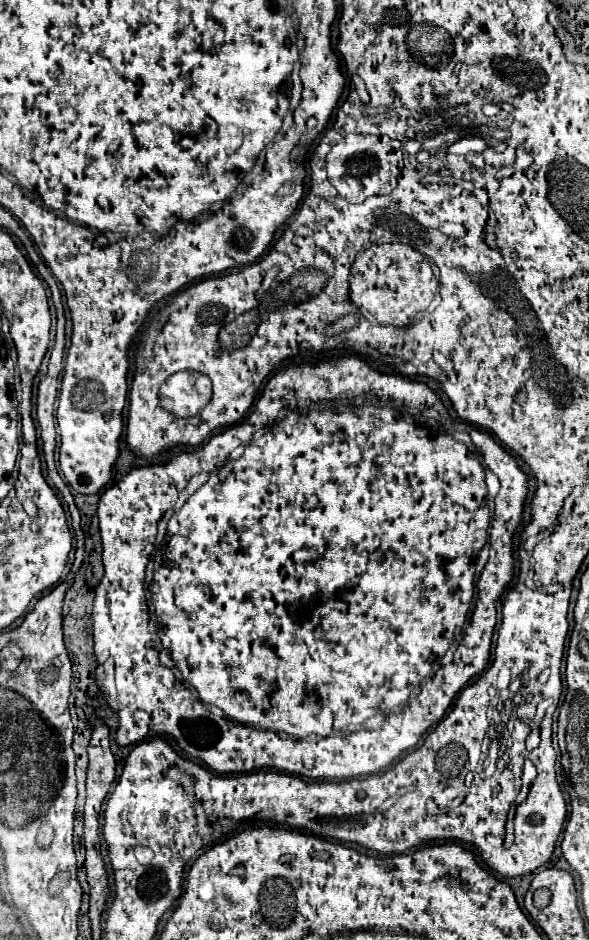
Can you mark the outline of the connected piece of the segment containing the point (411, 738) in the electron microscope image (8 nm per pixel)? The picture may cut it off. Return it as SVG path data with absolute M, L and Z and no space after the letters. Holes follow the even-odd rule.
M344 355L344 357L334 357L334 359L320 359L320 361L318 361L318 363L306 363L306 361L304 361L304 363L292 363L292 365L288 365L288 367L284 367L284 369L280 369L280 371L276 371L276 373L274 373L274 375L272 375L272 377L270 377L270 379L268 379L268 383L266 383L266 387L264 387L264 391L262 391L262 395L260 395L260 399L258 399L258 403L256 403L256 409L254 409L254 411L252 411L252 413L250 413L250 415L248 415L248 417L246 417L246 419L242 419L242 423L240 423L240 425L234 425L234 427L230 427L230 429L226 429L226 431L222 431L222 433L218 433L218 435L214 435L214 437L212 437L212 439L210 439L210 441L206 441L206 443L204 443L204 445L200 445L200 447L198 447L198 449L196 449L196 451L190 451L190 453L184 453L184 455L174 455L174 457L170 457L170 459L166 459L166 461L164 461L164 463L162 463L162 465L160 465L160 467L158 467L158 465L154 465L154 463L152 463L152 465L148 465L148 467L136 467L136 469L132 469L132 471L130 471L130 473L126 473L126 475L124 475L124 477L122 477L122 479L120 479L120 481L118 481L118 483L116 483L116 485L112 485L112 487L108 487L108 489L106 489L106 491L104 491L104 493L102 493L102 495L100 495L100 501L98 501L98 519L100 519L100 536L101 536L101 541L102 541L102 546L103 546L103 551L102 551L102 562L103 562L103 566L104 566L104 577L102 577L102 581L100 581L100 585L98 585L98 587L96 587L96 599L94 599L94 613L92 613L92 621L94 621L94 653L96 653L96 659L98 659L98 663L100 663L100 665L98 665L98 667L96 667L96 685L98 685L98 689L100 689L100 691L102 691L102 695L104 695L104 699L106 699L106 703L108 703L108 705L110 705L110 707L112 707L112 709L114 709L114 711L116 711L116 713L118 713L118 719L120 719L120 721L118 721L118 727L116 727L116 733L114 733L114 741L116 741L116 743L118 743L118 745L120 745L120 747L124 747L124 745L130 745L130 743L138 743L138 741L142 741L142 739L146 739L146 737L152 737L152 733L154 733L154 735L162 735L162 733L164 733L164 735L172 735L172 737L174 737L174 739L176 739L176 743L178 743L178 745L180 745L180 749L182 749L182 751L184 751L184 753L188 753L188 755L192 755L192 757L196 757L196 759L198 759L198 760L201 760L201 761L202 761L202 762L203 762L203 763L204 763L204 765L205 765L205 766L206 766L206 767L207 767L207 766L208 766L208 768L209 768L209 769L211 769L211 770L212 770L212 771L214 771L214 772L215 772L215 773L217 773L217 774L219 774L219 775L228 775L228 774L234 774L234 773L236 773L236 774L241 774L241 773L248 773L248 771L254 771L254 769L268 769L268 767L270 767L270 769L273 769L273 770L276 770L276 771L282 771L282 773L287 773L287 774L292 774L292 775L294 775L294 776L300 776L300 777L307 777L307 778L308 778L308 779L354 779L354 777L356 777L356 778L360 778L360 777L364 777L364 776L368 776L368 775L372 775L372 774L378 774L378 773L380 773L380 772L383 772L383 771L384 771L384 769L386 769L386 767L390 767L390 765L392 765L392 763L394 763L394 761L395 761L395 760L397 760L397 759L398 759L398 758L399 758L399 757L400 757L400 756L401 756L401 755L402 755L402 754L403 754L403 753L404 753L404 751L408 751L408 749L412 749L412 747L416 747L416 745L418 745L418 741L420 741L420 737L422 737L422 735L424 735L424 733L426 733L426 731L428 731L428 729L430 729L430 725L432 725L432 723L438 723L438 721L440 721L440 719L442 719L442 717L444 717L444 713L446 713L446 709L448 709L448 707L450 707L450 703L452 703L452 699L454 699L454 697L456 697L456 693L458 693L458 691L460 691L460 689L462 689L462 687L464 687L464 685L466 685L466 683L468 683L468 681L470 681L470 679L472 679L472 677L474 677L474 675L478 675L478 673L480 673L480 671L482 671L482 669L484 669L484 667L486 667L486 665L488 665L488 661L490 661L490 645L492 645L492 633L494 633L494 627L496 627L496 615L498 615L498 613L496 613L496 601L498 601L498 597L500 597L500 595L502 595L502 593L504 593L504 591L506 591L506 587L508 587L508 585L510 585L510 581L512 581L512 577L514 577L514 555L512 555L512 535L514 535L514 533L516 533L516 529L518 529L518 527L520 527L520 523L522 523L522 517L524 517L524 501L526 501L526 495L528 495L528 475L526 475L526 473L524 473L524 471L522 471L522 469L520 469L520 465L518 465L518 463L516 463L516 459L514 459L514 457L512 457L512 455L510 455L510 453L508 453L508 451L506 451L506 449L504 449L504 447L502 447L502 445L498 445L498 441L496 441L496 439L494 439L494 437L492 437L492 435L490 435L490 433L486 433L486 431L480 431L480 429L470 429L470 437L472 437L472 443L474 443L474 447L476 447L476 451L478 451L478 453L480 453L480 455L484 455L484 463L486 463L486 467L488 467L488 469L490 469L490 471L494 471L494 473L496 473L496 475L498 475L498 479L500 479L500 484L501 484L501 489L500 489L500 493L498 493L498 495L496 495L496 497L495 497L495 500L494 500L494 510L493 510L493 513L492 513L492 517L491 517L491 524L490 524L490 509L488 509L488 489L486 489L486 477L484 477L484 465L482 465L482 463L480 463L480 455L478 455L478 453L476 453L476 451L470 451L470 449L468 449L468 447L466 447L466 445L464 445L464 443L462 443L462 441L454 441L454 437L452 437L452 435L446 435L446 433L430 433L430 431L428 431L428 429L426 429L426 427L420 427L420 425L418 425L418 423L416 423L416 419L414 419L414 417L412 417L412 415L408 415L408 417L406 417L406 411L398 411L398 409L392 409L392 407L390 407L390 405L384 405L384 403L372 403L372 401L368 401L368 399L366 399L366 401L364 401L364 403L362 403L362 405L352 405L352 403L354 403L354 399L356 399L356 397L368 397L368 399L384 399L384 401L390 401L390 399L394 399L394 401L396 401L396 403L398 403L398 407L400 407L400 408L403 408L403 409L405 409L405 410L408 410L408 409L409 409L409 408L416 408L416 409L419 409L419 410L420 410L420 411L424 411L424 410L427 410L427 409L429 409L429 408L432 408L432 409L435 409L435 410L436 410L436 411L437 411L437 412L439 412L439 413L442 413L442 412L446 412L446 409L445 409L445 407L444 407L444 406L443 406L443 405L441 405L441 401L440 401L440 399L438 399L438 395L436 395L436 393L434 393L434 391L432 391L432 389L430 389L430 387L428 387L428 385L426 385L426 383L420 383L420 381L414 381L414 379L408 379L408 377L402 377L402 375L390 375L390 373L380 373L380 371L376 371L376 369L372 369L372 367L370 367L370 365L368 365L368 363L366 363L366 361L362 361L362 359L360 359L360 357L358 357L358 355ZM322 399L326 399L326 401L334 401L334 403L336 403L336 407L346 407L346 405L350 405L350 407L346 407L346 409L342 409L342 411L338 411L338 409L334 409L334 407L320 407L320 405L318 405L318 407L310 407L310 409L308 409L308 405L310 405L310 403L312 403L312 401L322 401ZM284 407L288 407L288 409L300 409L300 411L288 411L288 413L286 413L286 417L284 417L284 419L278 419L278 411L280 411L280 409L284 409ZM262 427L266 427L266 429L264 429L264 435L260 435L260 437L256 437L256 439L252 439L252 435L254 435L254 433L256 433L256 431L258 431L258 429L262 429ZM238 445L246 445L246 449L244 449L244 453L242 453L242 457L240 457L240 459L234 459L234 461L228 461L228 455L230 455L230 453L232 453L232 451L234 451L234 449L236 449L236 447L238 447ZM202 471L212 471L212 473L210 473L210 479L208 479L208 481L206 481L206 483L204 483L204 485L202 485L202 487L200 487L200 489L198 489L198 491L196 491L196 493L192 493L192 495L190 495L190 497L188 497L188 499L186 499L186 503L184 503L184 505L182 505L182 509L178 509L178 511L174 511L174 515L172 515L172 517L170 517L170 521L168 521L168 527L166 527L166 537L164 537L164 541L162 541L162 545L160 545L160 549L156 549L156 525L158 525L158 521L160 521L160 517L162 517L162 513L164 513L164 511L168 511L168 509L172 509L172 507L174 507L174 505L176 505L176 499L178 499L178 493L180 493L180 491L182 491L182 489L184 489L184 487L186 487L186 483L188 483L188 479L190 479L190 477L192 477L192 475L196 475L196 473L202 473ZM488 527L490 527L490 559L488 559L488 563L486 563L486 567L484 567L484 569L482 569L482 573L480 573L480 579L478 579L478 585L476 585L476 587L478 587L478 591L476 591L476 601L474 601L474 611L472 611L472 617L470 617L470 625L468 625L468 629L466 629L466 631L464 631L464 639L462 639L462 647L458 647L458 651L456 651L456 653L454 653L454 661L452 661L452 663L450 663L450 665L444 665L444 667L442 667L442 669L440 669L440 671L438 671L438 673L436 673L436 675L434 675L434 679L426 679L426 677L428 677L428 675L432 675L432 671L433 671L433 674L434 674L434 673L435 673L435 672L436 672L436 671L437 671L437 669L438 669L438 668L439 668L439 665L440 665L440 659L442 659L442 657L444 657L444 653L446 653L446 651L448 651L448 649L450 649L450 645L452 645L452 643L454 643L454 639L456 639L456 637L458 637L458 635L460 635L460 631L462 631L462 627L464 627L464 623L466 623L466 617L468 617L468 609L470 609L470 603L472 603L472 599L474 599L474 575L476 575L476 567L472 567L472 565L474 565L474 561L476 561L476 557L478 557L478 553L480 553L480 549L482 549L482 547L484 547L484 545L486 545L486 537L488 537ZM150 557L152 557L152 561L154 561L154 577L152 577L152 583L150 583L150 603L152 603L152 605L154 605L154 615L156 615L156 621L158 621L158 637L160 637L160 641L162 641L162 647L164 647L164 649L166 649L166 651L168 651L168 655L170 655L170 657L172 657L172 661L174 661L174 665L176 665L176 669L178 669L178 671L180 671L180 673L182 673L182 679L184 679L184 681L186 681L186 683L190 683L190 685L192 685L192 687L194 687L194 689L196 689L196 691L198 691L198 695L200 695L200 699L202 699L202 703L206 703L206 705L214 705L214 707L218 707L218 709L222 709L222 711L224 711L224 713L226 713L226 715L228 715L228 717L230 717L230 719L228 719L228 717L224 717L224 715L220 715L220 711L210 711L210 707L204 707L204 705L196 705L196 697L194 697L194 695L192 695L192 693L190 693L190 691L188 691L188 689L186 689L186 685L184 685L184 683L182 683L182 681L178 681L178 679L176 679L176 677L174 677L174 673L172 673L172 671L170 671L170 669L168 669L168 667L164 667L164 665L162 665L162 663L160 663L160 657L158 657L158 655L160 655L160 653L158 653L158 649L156 649L156 643L154 643L154 641L152 641L152 635L150 635L150 633L148 633L148 601L146 601L146 583L144 583L144 571L146 571L146 565L148 565L148 561L150 561ZM110 657L112 657L112 659L114 659L114 665L116 665L116 679L114 679L114 685L106 685L106 681L104 681L104 667L102 667L102 663L104 663L104 661L106 661L106 659L110 659ZM416 685L420 685L420 687L421 687L421 689L420 689L420 693L419 693L419 694L418 694L418 695L417 695L417 696L416 696L416 698L411 698L411 697L410 697L410 693L412 693L412 689L414 689L414 687L416 687Z

